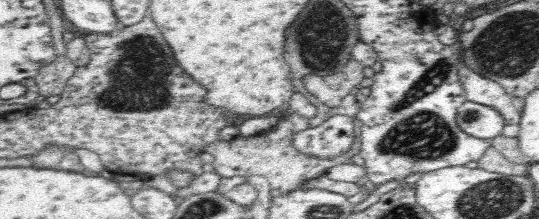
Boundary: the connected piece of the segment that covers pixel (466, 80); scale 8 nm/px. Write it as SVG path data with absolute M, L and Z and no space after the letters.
M466 65L460 67L458 75L467 101L488 105L498 111L504 119L501 136L516 138L519 134L523 103L516 101L498 82L476 73Z

